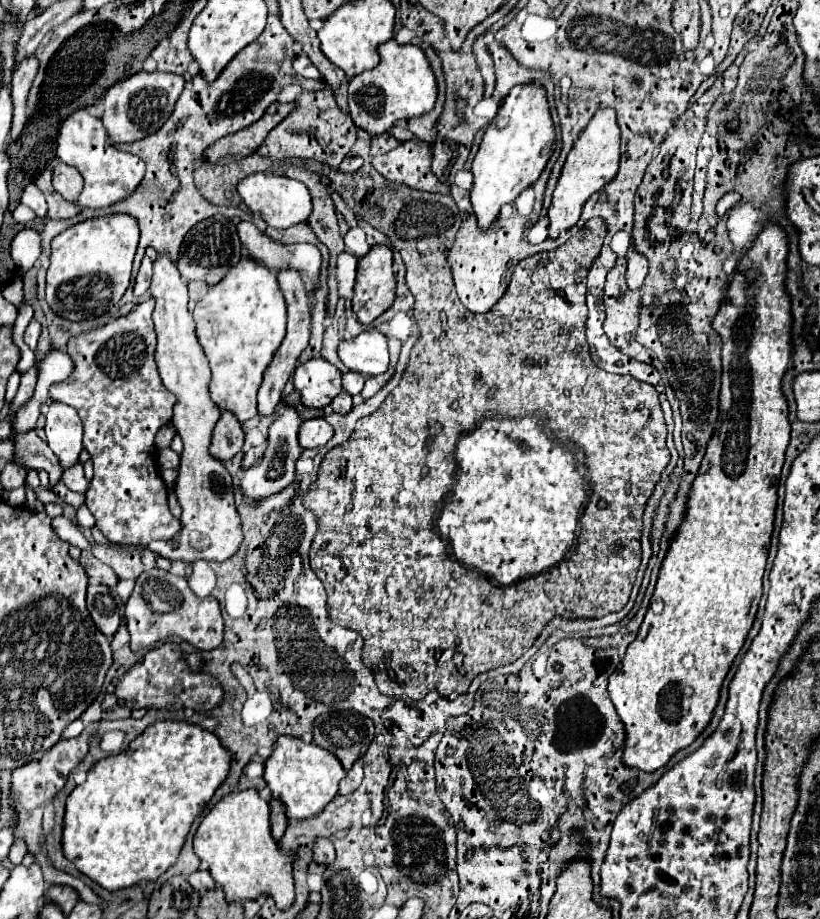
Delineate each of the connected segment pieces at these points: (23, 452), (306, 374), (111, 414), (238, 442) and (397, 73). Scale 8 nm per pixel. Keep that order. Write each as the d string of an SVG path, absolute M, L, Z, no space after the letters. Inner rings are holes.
M24 433L22 437L14 437L14 459L12 463L24 469L44 469L48 471L50 483L56 485L62 477L62 469L58 459L36 433Z
M310 359L308 363L296 367L292 383L300 391L306 407L322 409L330 405L332 399L342 391L340 377L342 373L326 359Z
M154 299L136 305L128 315L110 321L92 331L80 333L68 341L68 355L72 357L74 369L70 377L62 383L50 387L52 401L66 403L76 407L84 423L84 449L90 453L94 463L94 477L90 489L86 491L86 505L96 517L96 527L118 545L148 545L156 539L170 539L180 531L180 521L172 517L166 501L166 485L160 477L160 467L156 463L154 437L158 429L170 423L172 409L178 401L170 393L158 375L154 349L156 349L156 331L152 323Z
M222 413L220 421L214 427L214 435L212 435L212 445L210 445L210 455L218 461L228 461L232 459L244 445L244 431L238 425L238 421L234 421L232 413Z
M392 39L390 43L380 45L378 67L350 79L348 113L358 129L376 137L388 133L402 119L410 121L430 113L436 105L436 97L438 85L426 53L418 45L400 45Z

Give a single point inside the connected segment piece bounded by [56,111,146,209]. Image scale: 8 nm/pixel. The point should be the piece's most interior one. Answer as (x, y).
(109, 175)

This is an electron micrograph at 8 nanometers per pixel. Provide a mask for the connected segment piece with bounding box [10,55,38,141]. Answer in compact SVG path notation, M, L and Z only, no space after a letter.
M34 55L22 59L14 71L12 81L12 101L14 101L14 121L12 121L12 141L18 139L18 135L26 127L26 97L28 89L38 73L38 59Z

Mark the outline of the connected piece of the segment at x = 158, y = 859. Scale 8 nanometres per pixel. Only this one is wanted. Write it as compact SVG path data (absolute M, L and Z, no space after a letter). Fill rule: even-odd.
M156 721L148 725L126 751L98 761L98 765L90 769L88 779L70 793L62 837L66 857L80 873L108 891L126 889L140 881L156 881L176 863L194 819L204 811L214 791L228 777L230 761L230 749L200 725L190 725L186 721Z

